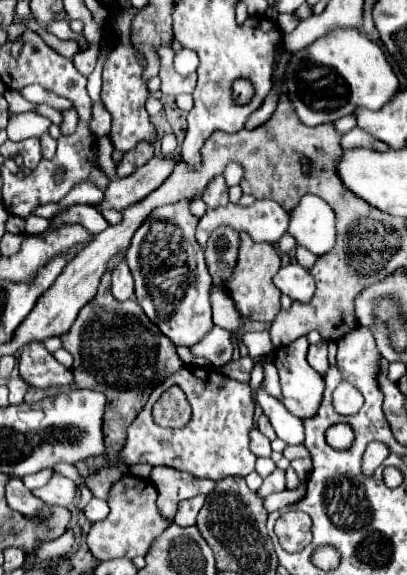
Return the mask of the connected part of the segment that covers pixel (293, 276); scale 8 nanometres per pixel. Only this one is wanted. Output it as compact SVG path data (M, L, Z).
M291 263L287 267L281 267L277 271L277 275L273 277L273 283L283 295L289 295L293 301L301 301L301 303L309 301L315 291L313 277L299 263Z

